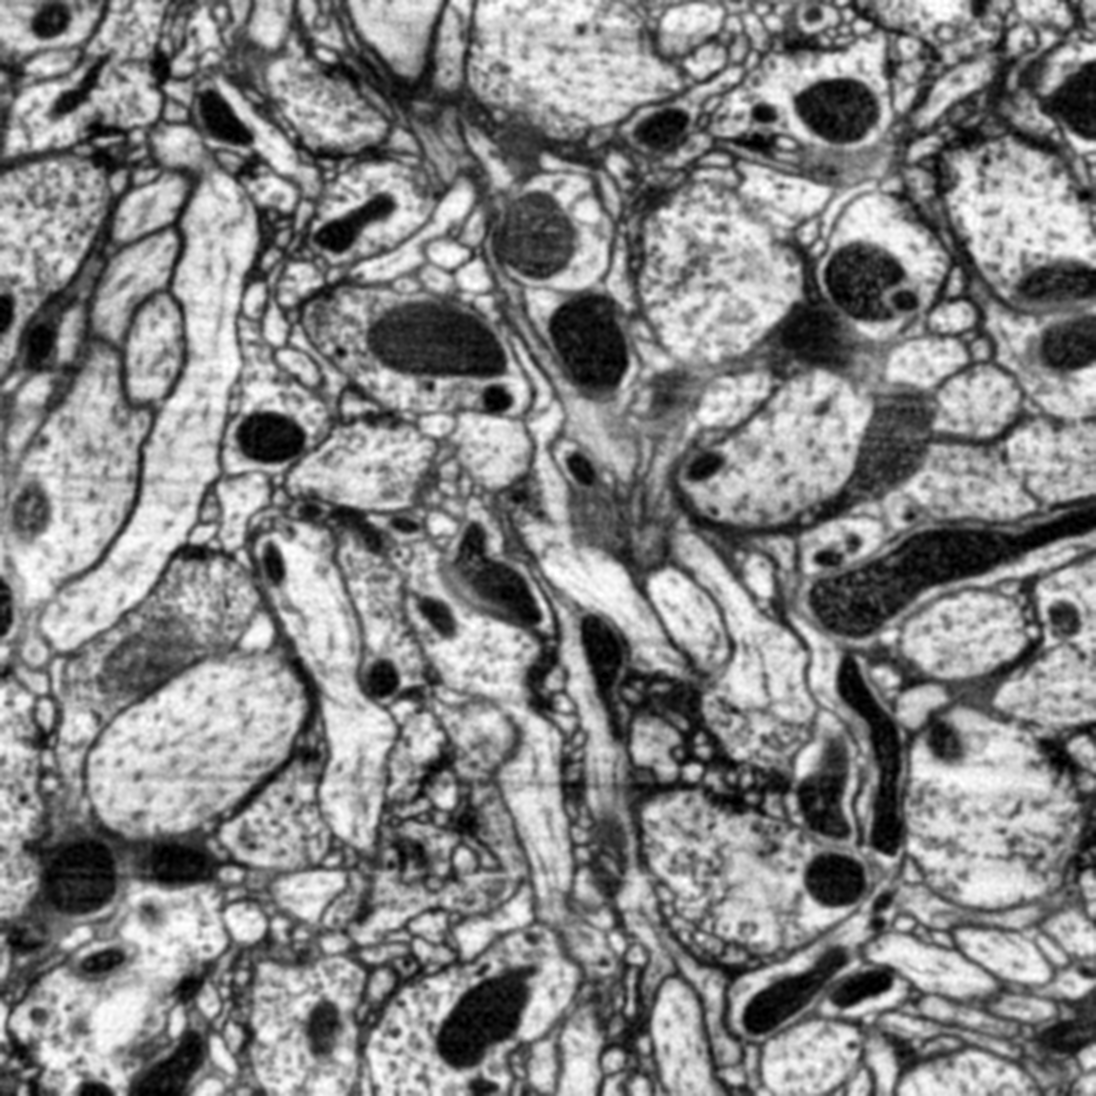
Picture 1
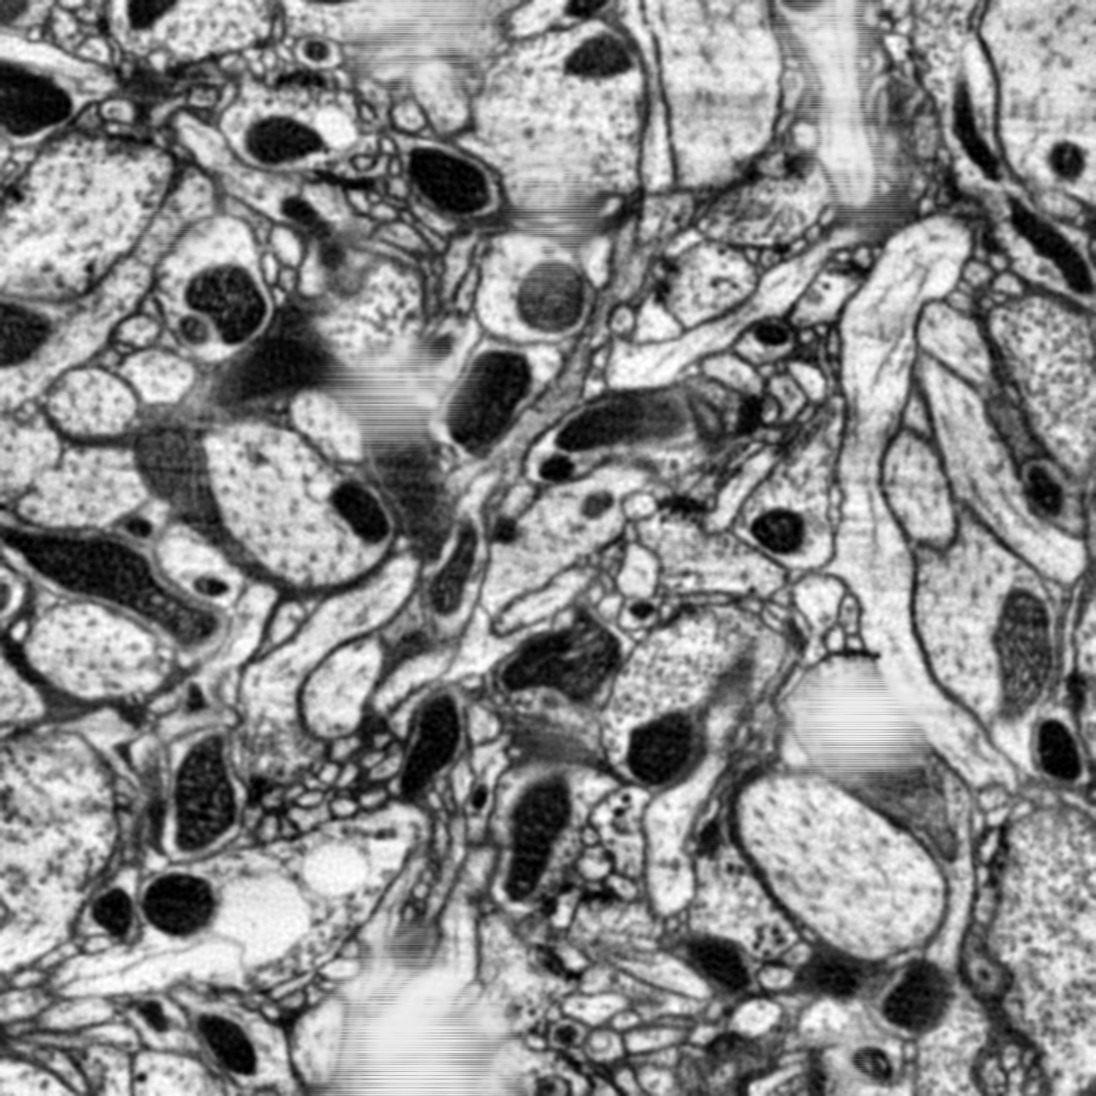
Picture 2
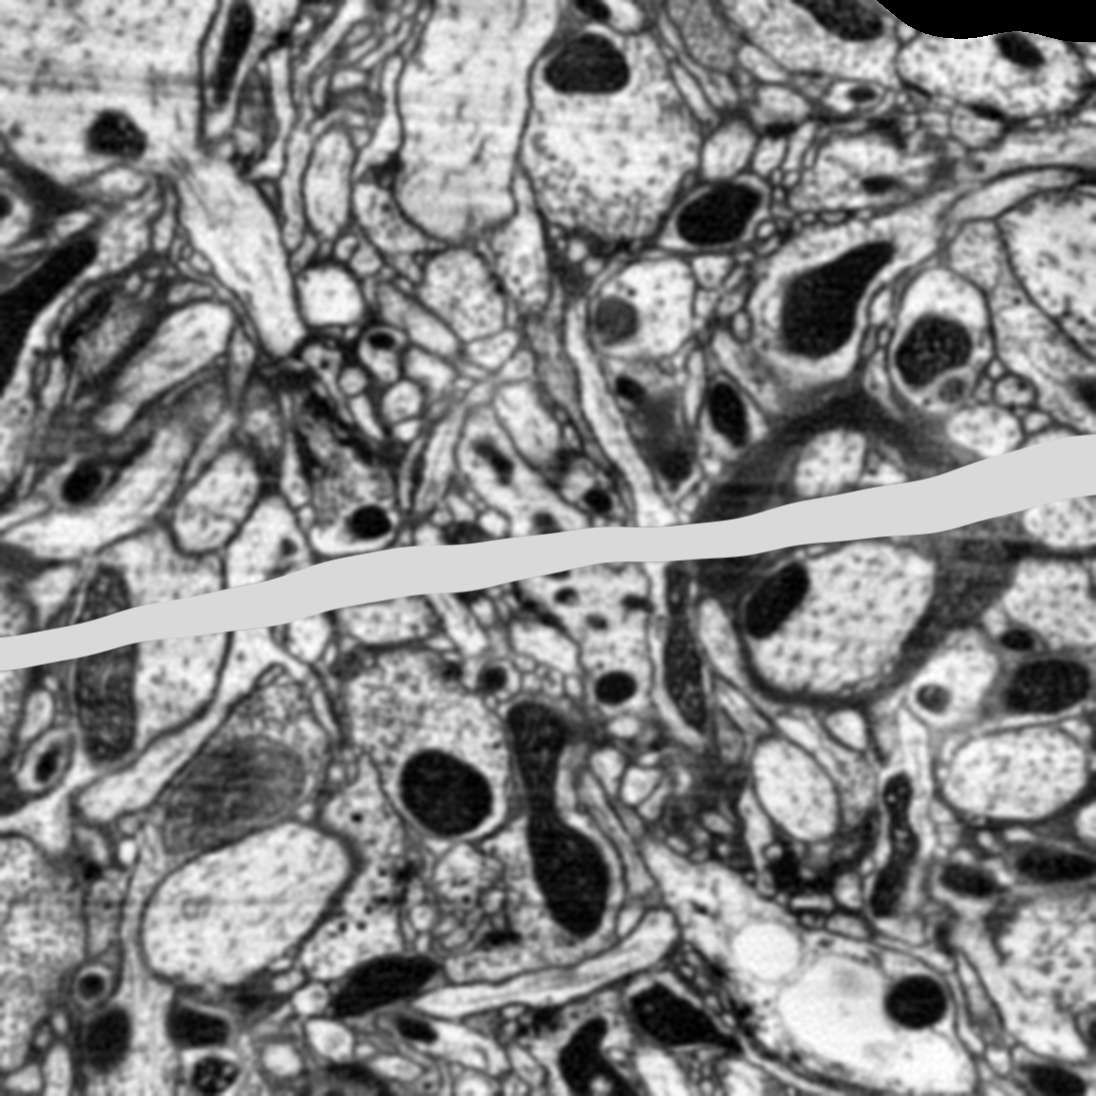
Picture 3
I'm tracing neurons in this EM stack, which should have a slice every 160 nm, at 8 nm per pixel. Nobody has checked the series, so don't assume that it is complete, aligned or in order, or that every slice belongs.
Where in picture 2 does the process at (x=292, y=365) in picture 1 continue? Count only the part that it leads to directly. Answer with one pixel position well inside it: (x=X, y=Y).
(x=743, y=479)

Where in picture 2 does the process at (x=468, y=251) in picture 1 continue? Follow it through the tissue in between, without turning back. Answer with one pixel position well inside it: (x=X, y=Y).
(x=653, y=323)

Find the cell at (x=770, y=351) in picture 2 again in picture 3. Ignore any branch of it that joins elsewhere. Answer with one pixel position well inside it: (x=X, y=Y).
(x=380, y=349)

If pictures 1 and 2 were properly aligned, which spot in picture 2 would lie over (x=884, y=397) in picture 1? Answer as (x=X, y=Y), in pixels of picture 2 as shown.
(x=188, y=419)

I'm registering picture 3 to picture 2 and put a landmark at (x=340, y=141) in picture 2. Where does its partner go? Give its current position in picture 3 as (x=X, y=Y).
(x=837, y=181)

